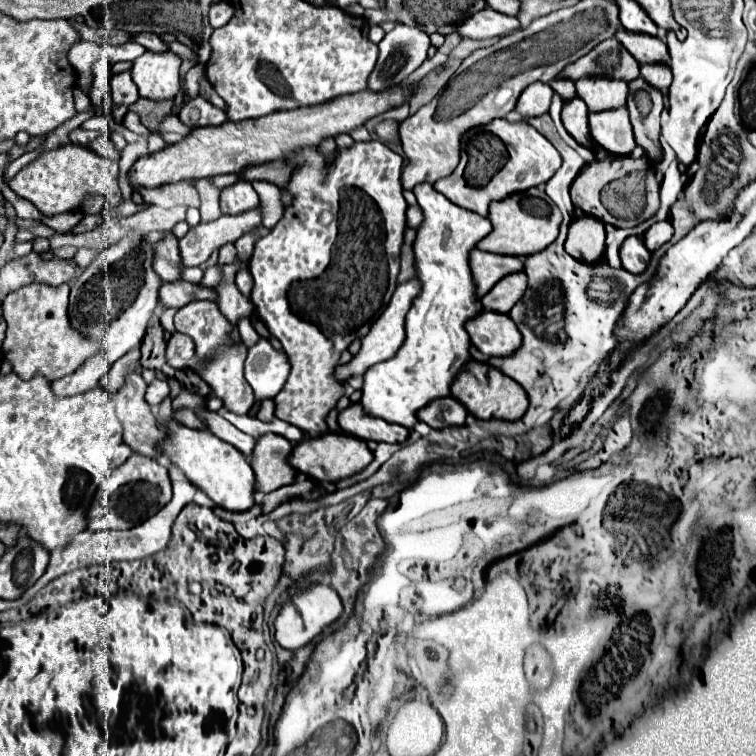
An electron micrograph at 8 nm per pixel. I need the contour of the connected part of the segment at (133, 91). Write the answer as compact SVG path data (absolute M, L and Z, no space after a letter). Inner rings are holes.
M131 70L109 76L109 88L115 104L133 104L139 100L139 92L131 80Z

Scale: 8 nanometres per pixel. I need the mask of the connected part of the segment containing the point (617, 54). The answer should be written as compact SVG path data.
M609 38L597 44L589 54L581 56L577 62L563 68L559 78L567 80L581 80L587 76L601 76L613 80L631 82L639 78L639 64L637 60L619 44L619 40Z

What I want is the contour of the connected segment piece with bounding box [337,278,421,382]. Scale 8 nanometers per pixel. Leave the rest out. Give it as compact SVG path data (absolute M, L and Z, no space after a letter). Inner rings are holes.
M411 278L409 282L403 282L403 284L397 286L397 290L395 290L395 294L393 294L393 298L391 298L391 302L389 302L389 306L387 306L385 312L377 318L377 322L371 326L369 334L361 340L361 350L359 350L359 354L353 356L353 360L351 360L349 364L337 368L339 380L345 380L345 382L347 382L351 376L361 376L361 374L365 374L371 366L375 366L375 364L379 364L379 362L385 362L385 360L389 360L389 358L393 358L393 356L397 354L397 350L399 350L399 348L403 346L403 342L405 342L405 314L409 312L409 308L411 308L411 304L413 304L415 296L419 294L419 288L421 288L421 284L419 284L415 278Z

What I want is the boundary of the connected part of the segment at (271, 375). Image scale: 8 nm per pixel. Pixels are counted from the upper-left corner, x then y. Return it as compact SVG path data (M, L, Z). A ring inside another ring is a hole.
M261 338L253 348L249 348L245 360L245 378L251 384L257 402L275 398L285 386L289 370L291 366L285 352L277 352L269 340Z

